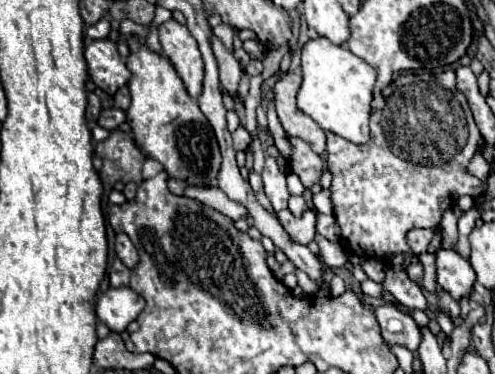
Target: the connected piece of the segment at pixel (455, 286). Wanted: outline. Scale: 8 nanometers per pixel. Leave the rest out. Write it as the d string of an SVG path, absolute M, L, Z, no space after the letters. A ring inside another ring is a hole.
M441 249L437 251L437 281L455 301L461 301L473 291L475 271L457 251Z

